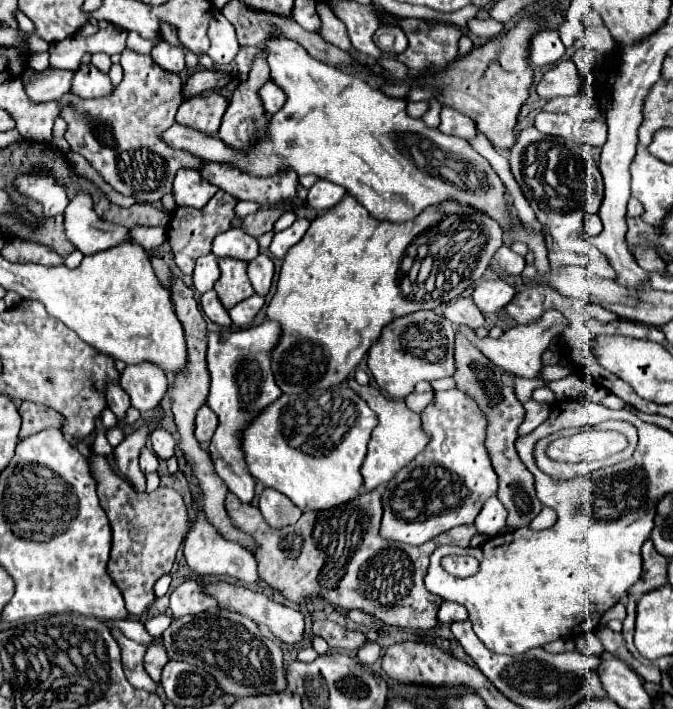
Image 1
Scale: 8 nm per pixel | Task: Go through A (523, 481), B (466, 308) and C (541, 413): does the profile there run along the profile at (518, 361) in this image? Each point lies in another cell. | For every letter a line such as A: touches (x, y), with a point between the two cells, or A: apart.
A: touches (482, 353)
B: touches (465, 325)
C: apart

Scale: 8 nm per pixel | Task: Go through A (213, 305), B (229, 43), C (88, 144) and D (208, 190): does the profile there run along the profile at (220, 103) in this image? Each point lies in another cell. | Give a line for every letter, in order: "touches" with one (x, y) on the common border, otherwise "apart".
A: apart
B: apart
C: touches (177, 110)
D: apart

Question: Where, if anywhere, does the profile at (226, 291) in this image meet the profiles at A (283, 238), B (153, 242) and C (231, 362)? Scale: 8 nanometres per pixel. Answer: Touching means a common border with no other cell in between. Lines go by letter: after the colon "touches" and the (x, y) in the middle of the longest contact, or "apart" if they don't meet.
A: apart
B: apart
C: apart

